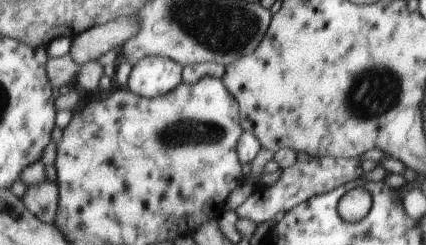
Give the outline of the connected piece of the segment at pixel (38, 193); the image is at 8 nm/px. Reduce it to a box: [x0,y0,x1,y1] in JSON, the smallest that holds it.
[24,180,60,224]

